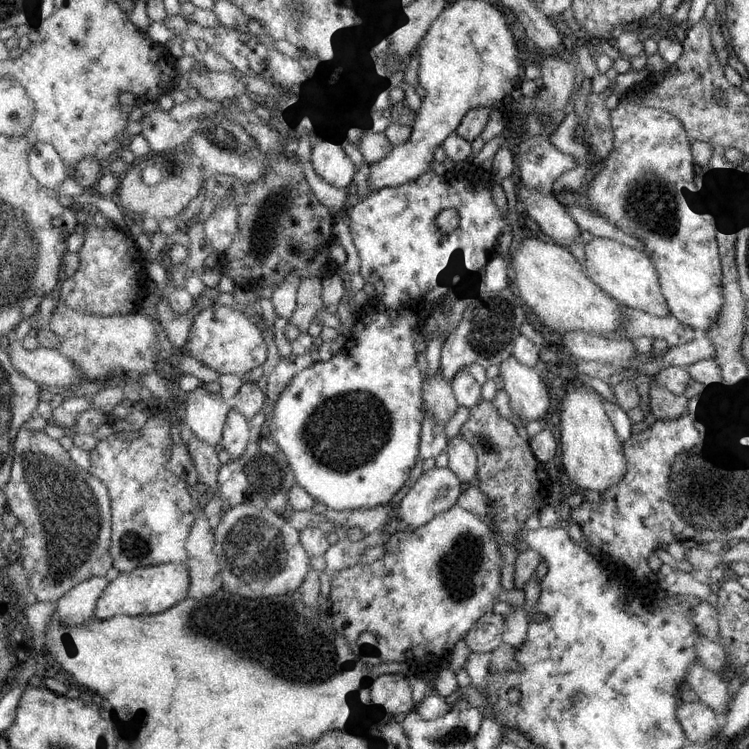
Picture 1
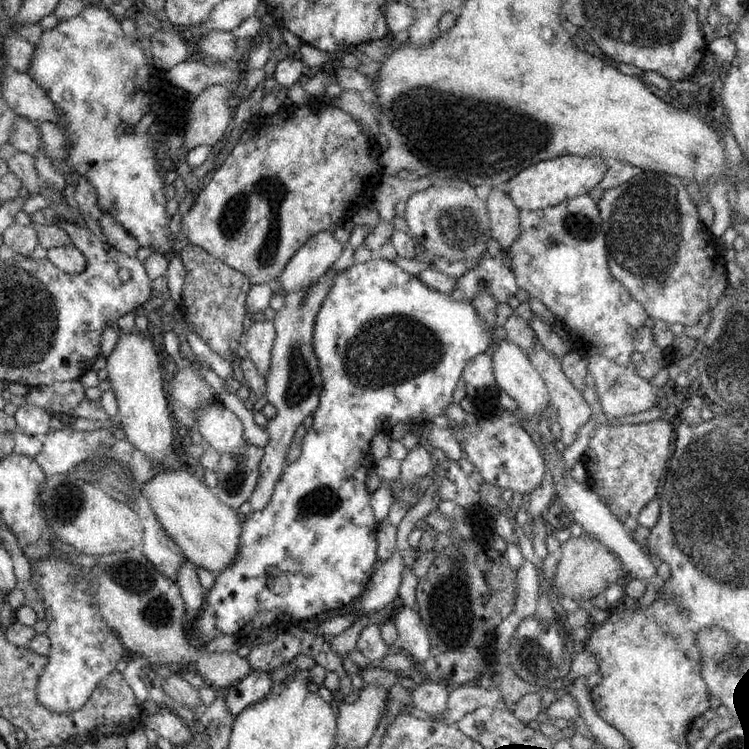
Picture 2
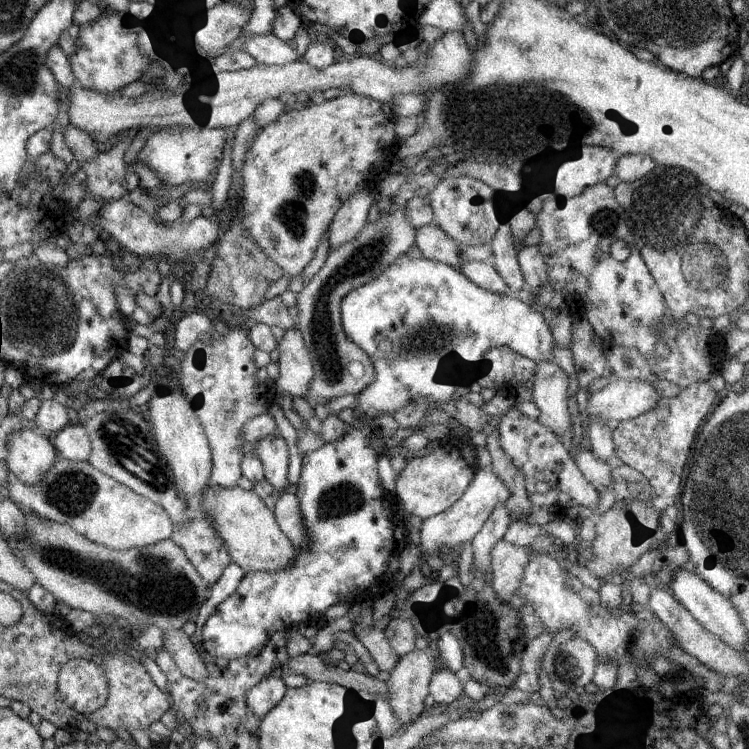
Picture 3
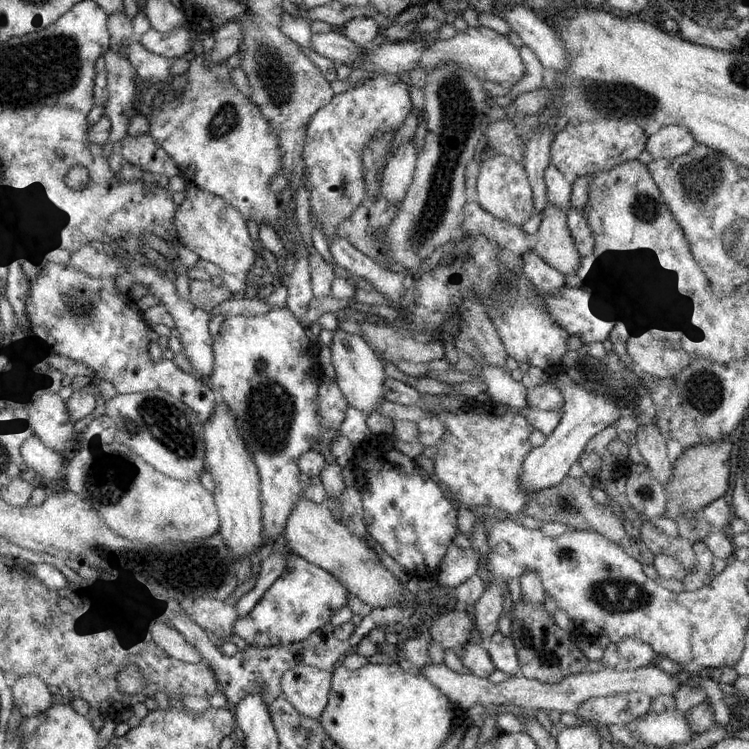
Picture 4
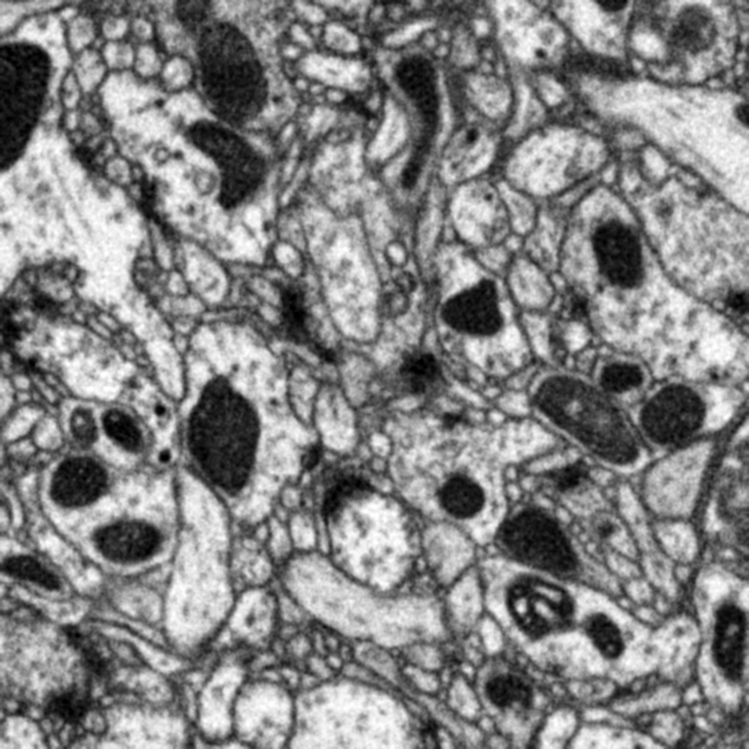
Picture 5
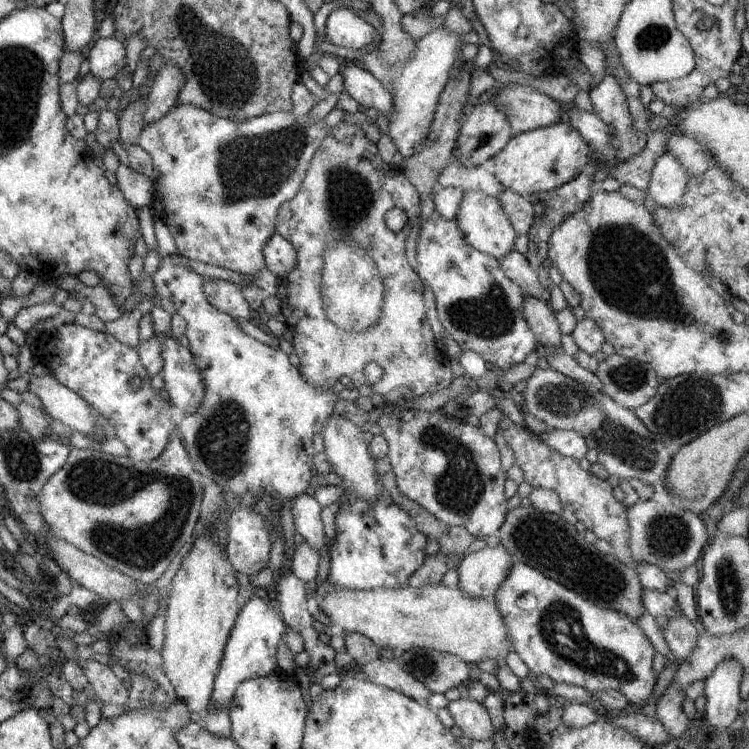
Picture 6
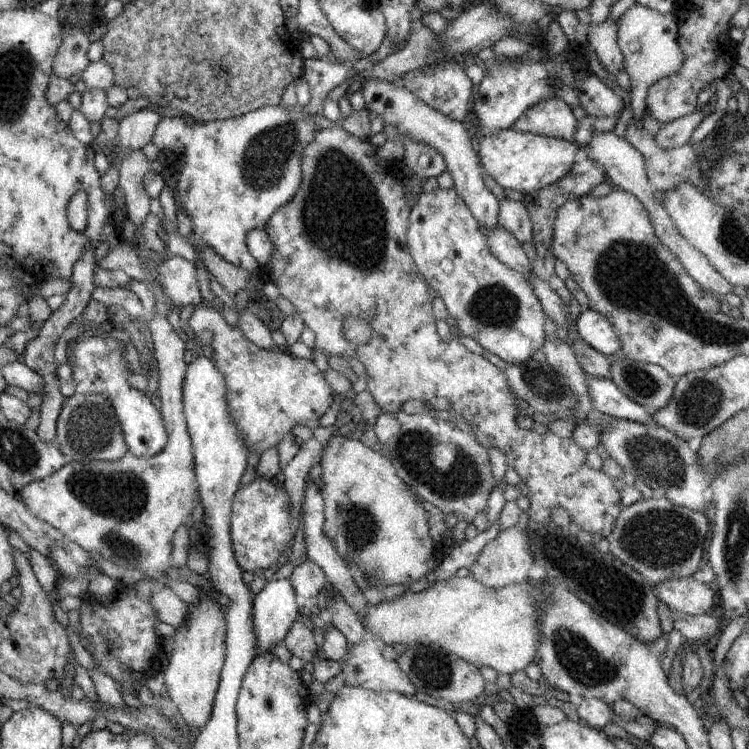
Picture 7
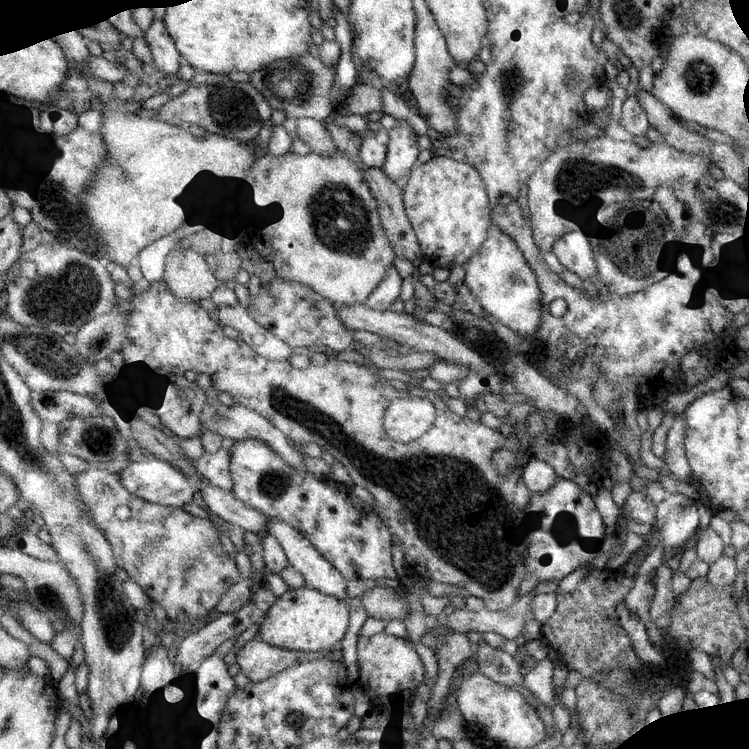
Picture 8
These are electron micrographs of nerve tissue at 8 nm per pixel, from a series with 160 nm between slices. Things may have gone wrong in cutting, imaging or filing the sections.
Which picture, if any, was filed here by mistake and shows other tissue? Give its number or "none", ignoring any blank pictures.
none

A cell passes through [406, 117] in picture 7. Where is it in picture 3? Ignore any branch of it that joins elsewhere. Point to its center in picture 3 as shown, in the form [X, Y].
[268, 50]

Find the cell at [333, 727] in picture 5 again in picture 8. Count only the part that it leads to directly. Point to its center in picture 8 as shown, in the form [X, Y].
[221, 22]

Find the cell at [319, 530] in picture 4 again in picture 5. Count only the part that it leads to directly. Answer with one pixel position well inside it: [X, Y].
[352, 612]

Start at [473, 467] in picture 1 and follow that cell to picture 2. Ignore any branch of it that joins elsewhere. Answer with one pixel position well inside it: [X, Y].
[261, 335]

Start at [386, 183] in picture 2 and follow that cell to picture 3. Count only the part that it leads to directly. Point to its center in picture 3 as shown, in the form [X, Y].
[503, 179]

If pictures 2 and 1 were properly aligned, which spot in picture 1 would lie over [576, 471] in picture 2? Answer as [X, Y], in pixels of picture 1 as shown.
[150, 297]

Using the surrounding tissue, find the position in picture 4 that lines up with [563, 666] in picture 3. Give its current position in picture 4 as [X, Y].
[609, 643]

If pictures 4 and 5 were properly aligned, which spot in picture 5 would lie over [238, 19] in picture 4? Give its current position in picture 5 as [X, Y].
[207, 33]

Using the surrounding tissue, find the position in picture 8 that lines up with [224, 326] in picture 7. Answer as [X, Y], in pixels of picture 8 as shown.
[533, 379]

